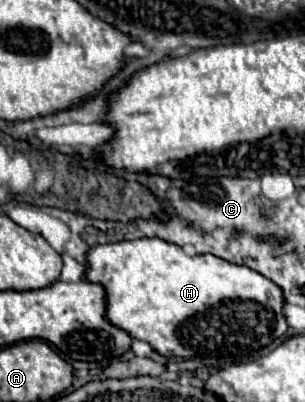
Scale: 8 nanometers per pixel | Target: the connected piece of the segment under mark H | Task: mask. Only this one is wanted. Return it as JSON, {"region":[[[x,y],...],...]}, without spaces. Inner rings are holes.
{"region":[[[134,239],[134,241],[122,241],[122,243],[106,243],[106,245],[96,245],[92,249],[86,251],[86,271],[84,271],[86,279],[90,283],[98,283],[104,287],[106,291],[106,321],[114,323],[114,327],[122,327],[122,331],[126,331],[130,337],[146,341],[152,345],[154,351],[158,351],[162,357],[170,359],[170,357],[222,357],[222,359],[246,359],[252,353],[268,347],[274,339],[278,339],[280,335],[284,335],[288,331],[288,323],[284,319],[282,313],[282,289],[266,279],[264,275],[260,275],[258,271],[246,267],[246,265],[236,265],[230,263],[226,259],[218,259],[216,255],[186,255],[182,251],[182,247],[174,245],[174,243],[166,243],[162,239]]]}

